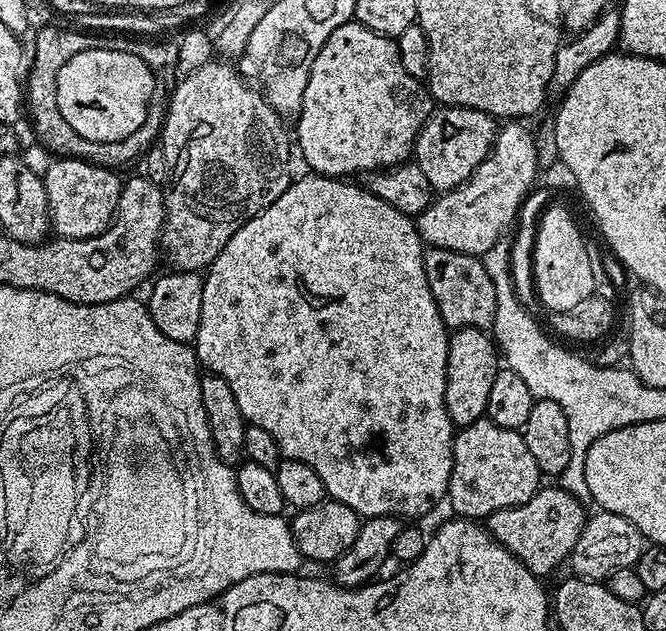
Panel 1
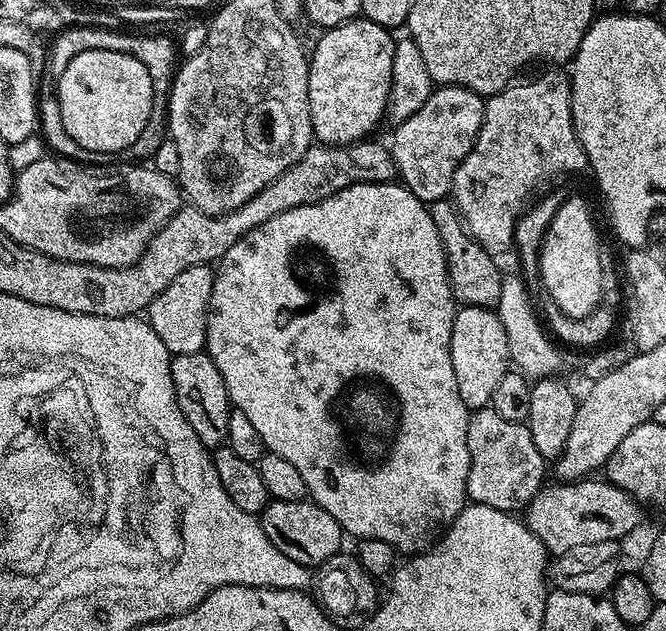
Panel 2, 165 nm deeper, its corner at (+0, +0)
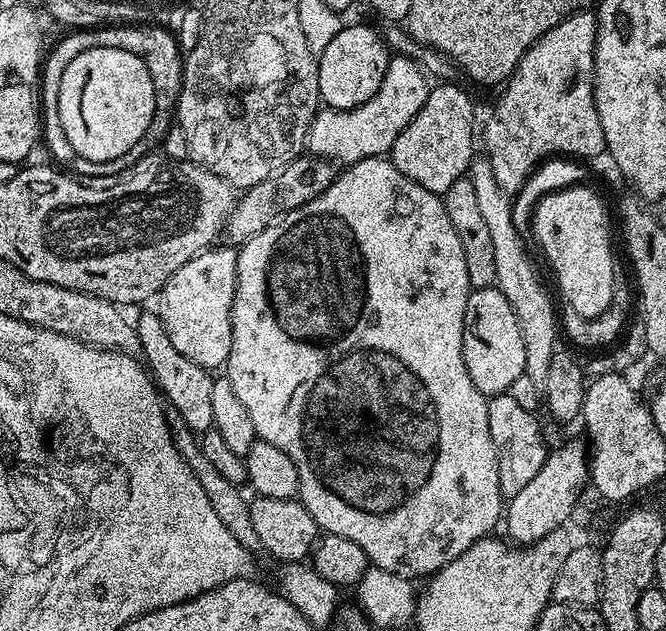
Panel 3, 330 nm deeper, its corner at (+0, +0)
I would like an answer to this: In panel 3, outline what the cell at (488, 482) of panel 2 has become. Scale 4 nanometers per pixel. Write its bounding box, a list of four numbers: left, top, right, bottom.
[488,394,550,498]

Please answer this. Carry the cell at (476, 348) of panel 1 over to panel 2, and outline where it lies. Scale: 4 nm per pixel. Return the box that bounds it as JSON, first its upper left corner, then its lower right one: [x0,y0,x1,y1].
[450,307,510,410]

